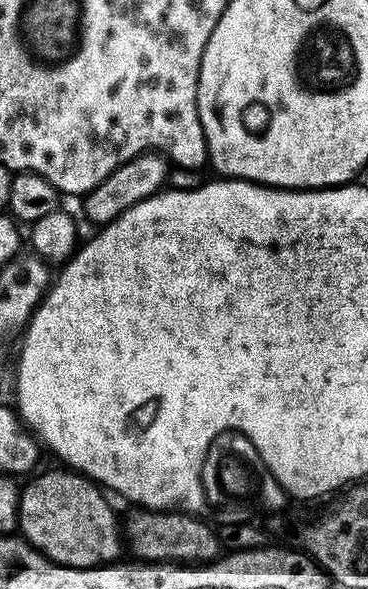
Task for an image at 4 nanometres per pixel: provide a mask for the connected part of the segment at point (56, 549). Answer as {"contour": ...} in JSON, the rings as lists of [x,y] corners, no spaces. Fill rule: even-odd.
{"contour":[[[57,467],[54,473],[40,473],[26,489],[24,486],[20,490],[21,506],[17,508],[20,536],[61,565],[95,567],[118,560],[123,553],[123,529],[104,497],[106,494],[76,471]]]}

